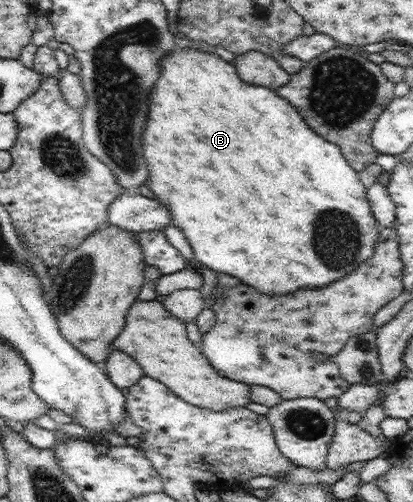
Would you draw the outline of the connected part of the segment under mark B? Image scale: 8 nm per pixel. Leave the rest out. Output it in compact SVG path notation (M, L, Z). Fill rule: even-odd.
M188 47L182 48L181 51L174 50L168 57L164 57L162 75L150 95L150 111L148 111L146 131L142 135L142 147L150 169L149 188L156 195L156 199L170 210L172 223L184 232L195 259L204 267L237 277L242 284L262 293L284 295L302 288L328 286L356 270L374 253L382 227L372 215L366 187L362 184L358 173L350 167L348 160L342 155L339 146L326 141L315 130L310 129L299 111L290 103L286 103L286 99L282 99L277 91L261 85L244 83L234 63L224 61L215 53L210 53L204 48L200 50Z

